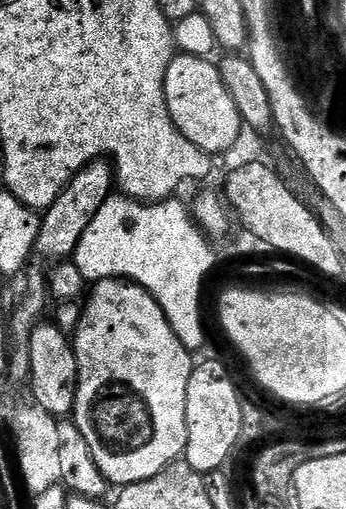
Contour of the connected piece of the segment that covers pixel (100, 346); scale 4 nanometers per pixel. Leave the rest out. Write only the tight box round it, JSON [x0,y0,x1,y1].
[73,278,193,488]

